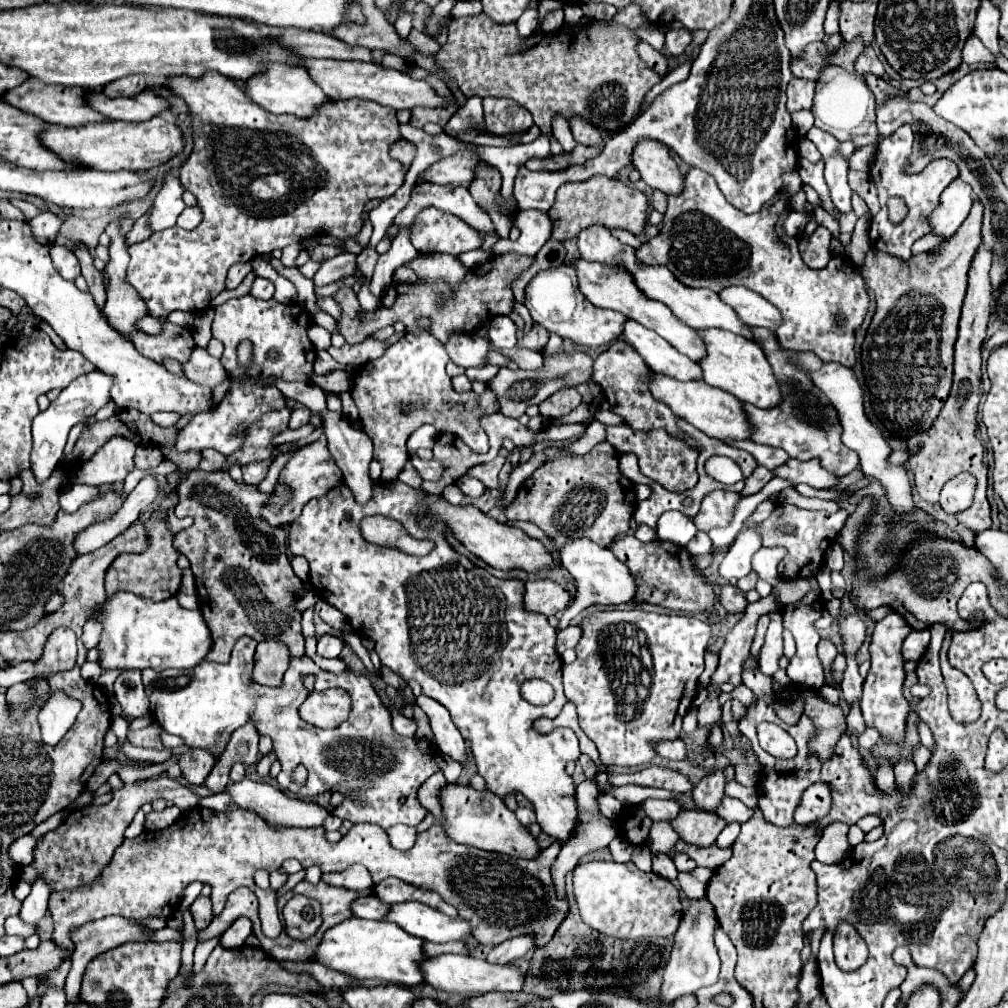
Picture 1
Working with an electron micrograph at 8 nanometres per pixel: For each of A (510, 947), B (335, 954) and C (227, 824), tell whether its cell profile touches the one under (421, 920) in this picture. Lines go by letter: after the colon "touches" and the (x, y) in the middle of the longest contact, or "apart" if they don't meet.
A: apart
B: touches (403, 929)
C: touches (468, 923)

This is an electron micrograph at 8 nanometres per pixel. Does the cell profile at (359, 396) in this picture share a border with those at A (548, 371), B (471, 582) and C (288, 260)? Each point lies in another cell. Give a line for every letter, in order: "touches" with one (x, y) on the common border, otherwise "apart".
A: touches (495, 397)
B: touches (389, 481)
C: apart

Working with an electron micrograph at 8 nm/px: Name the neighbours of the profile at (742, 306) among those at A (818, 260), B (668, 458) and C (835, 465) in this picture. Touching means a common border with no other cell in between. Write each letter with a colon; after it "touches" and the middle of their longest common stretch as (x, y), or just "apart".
A: apart
B: apart
C: touches (764, 327)

